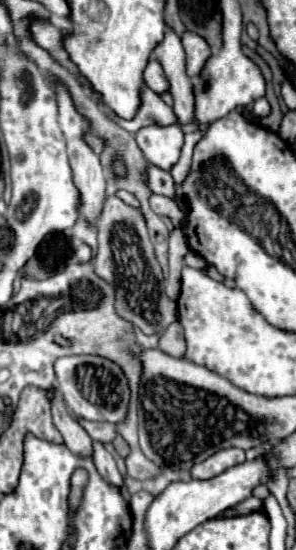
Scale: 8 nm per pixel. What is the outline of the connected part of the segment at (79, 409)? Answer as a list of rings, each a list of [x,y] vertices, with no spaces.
[[[73,355],[57,359],[55,373],[57,373],[57,385],[63,391],[65,403],[73,415],[83,417],[87,421],[109,421],[113,425],[125,421],[131,391],[127,377],[117,363],[95,355]]]

